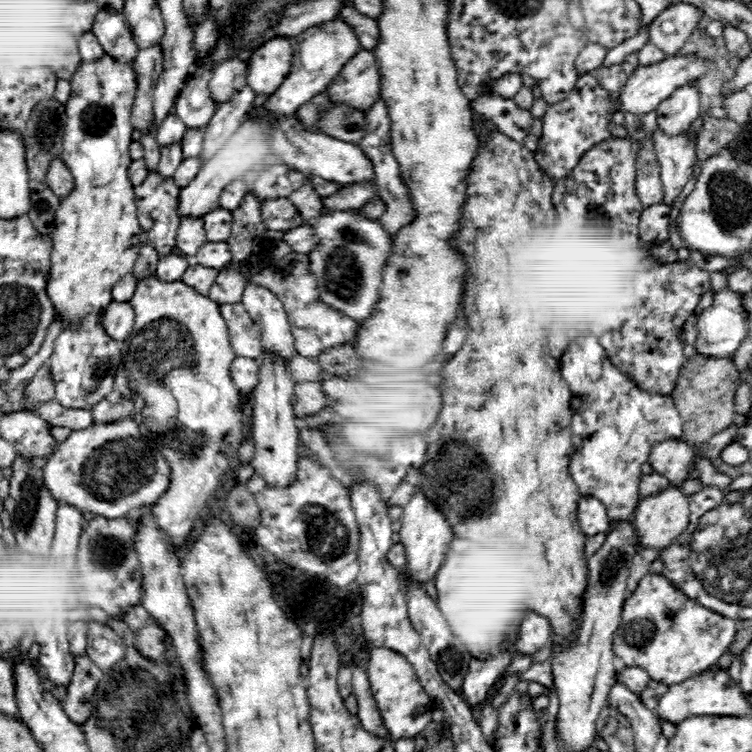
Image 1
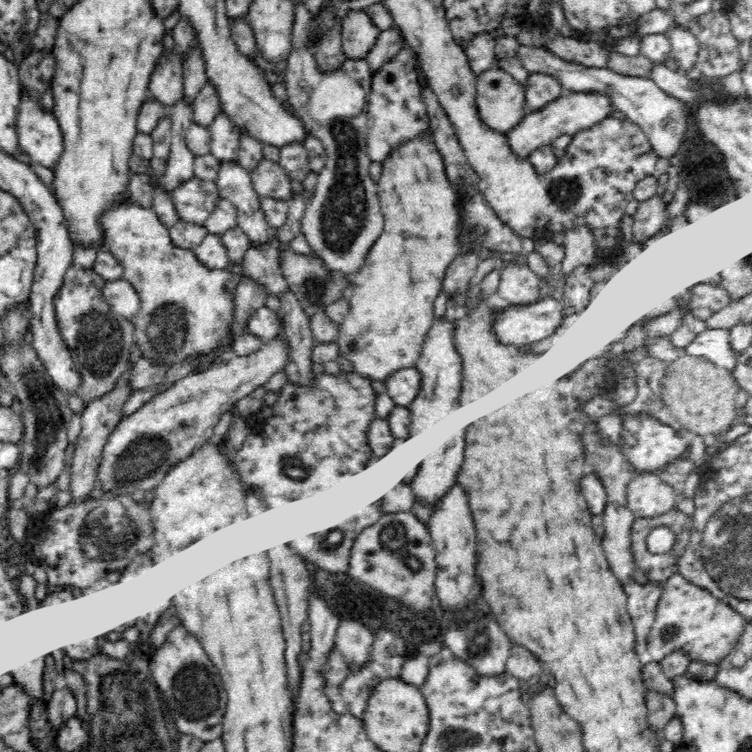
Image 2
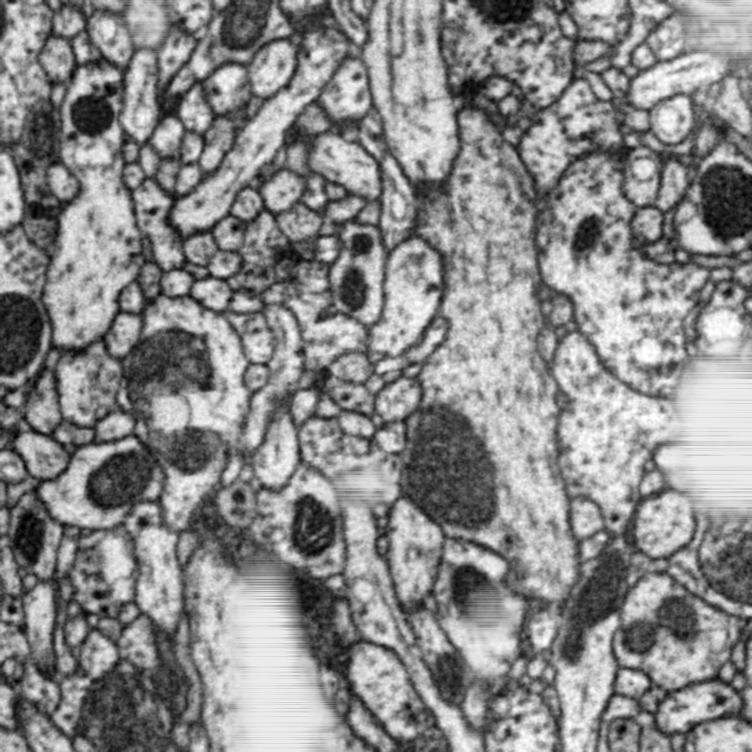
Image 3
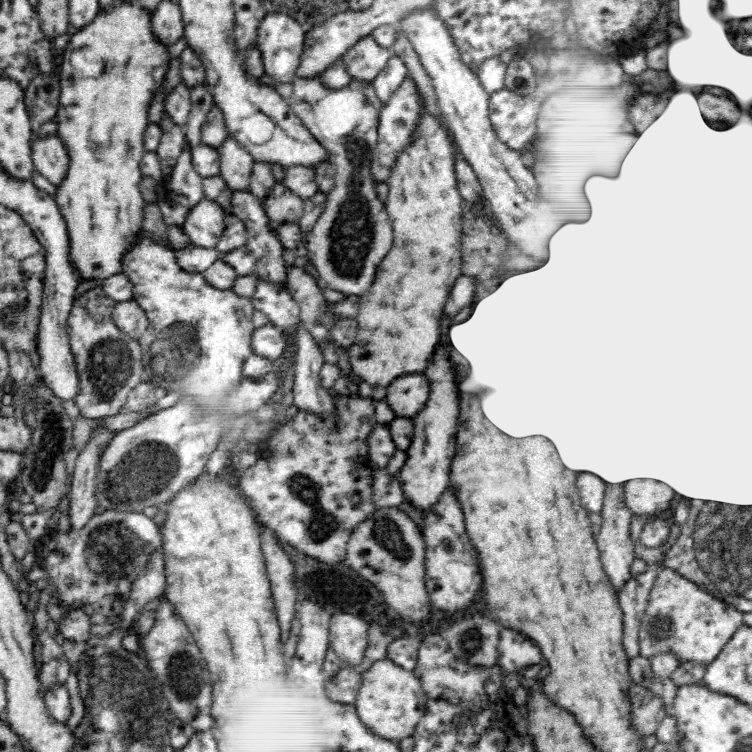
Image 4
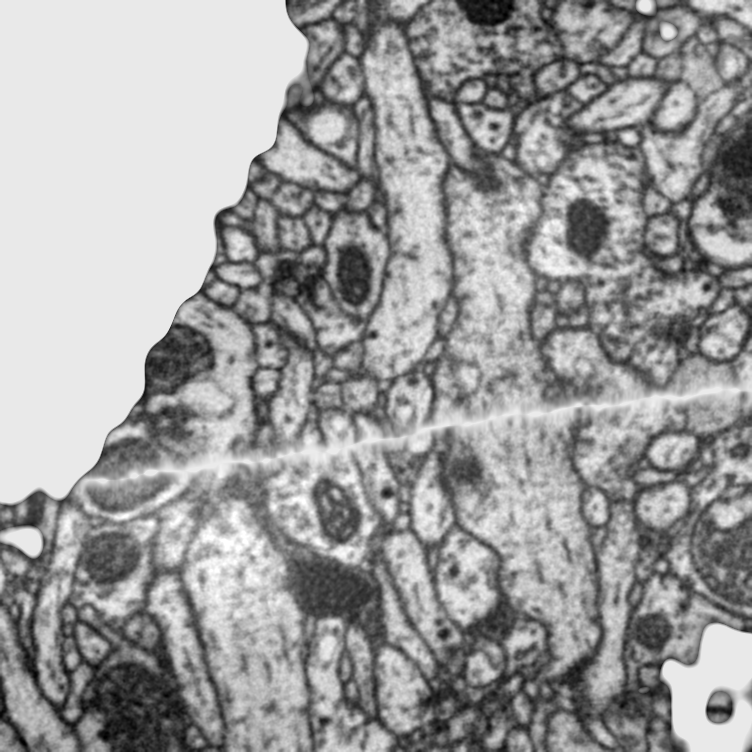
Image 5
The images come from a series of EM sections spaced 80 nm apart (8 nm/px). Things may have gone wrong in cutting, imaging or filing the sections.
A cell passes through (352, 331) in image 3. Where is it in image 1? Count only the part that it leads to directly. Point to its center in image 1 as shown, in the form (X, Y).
(315, 325)

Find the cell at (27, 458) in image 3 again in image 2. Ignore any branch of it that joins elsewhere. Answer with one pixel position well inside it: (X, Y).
(1, 423)

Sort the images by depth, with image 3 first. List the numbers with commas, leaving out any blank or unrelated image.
3, 1, 5, 4, 2

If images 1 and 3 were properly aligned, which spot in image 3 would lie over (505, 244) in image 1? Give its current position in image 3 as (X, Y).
(491, 238)

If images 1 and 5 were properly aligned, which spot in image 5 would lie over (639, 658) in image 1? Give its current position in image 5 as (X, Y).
(648, 659)

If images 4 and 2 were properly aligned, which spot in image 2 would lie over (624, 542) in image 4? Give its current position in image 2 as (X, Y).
(629, 550)

